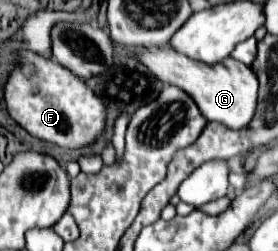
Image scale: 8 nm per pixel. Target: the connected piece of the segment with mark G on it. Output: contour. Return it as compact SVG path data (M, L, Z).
M148 48L144 52L138 52L138 60L146 64L150 72L160 80L182 88L198 104L206 120L222 122L232 130L246 128L252 122L258 102L258 78L250 66L236 62L234 58L226 58L216 66L208 66L184 54L178 54L172 48Z

